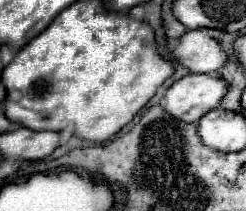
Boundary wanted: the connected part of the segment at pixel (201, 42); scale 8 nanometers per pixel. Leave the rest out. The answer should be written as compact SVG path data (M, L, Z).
M186 31L170 51L170 57L184 65L190 73L212 73L214 69L222 67L226 53L222 51L220 43L206 33Z

